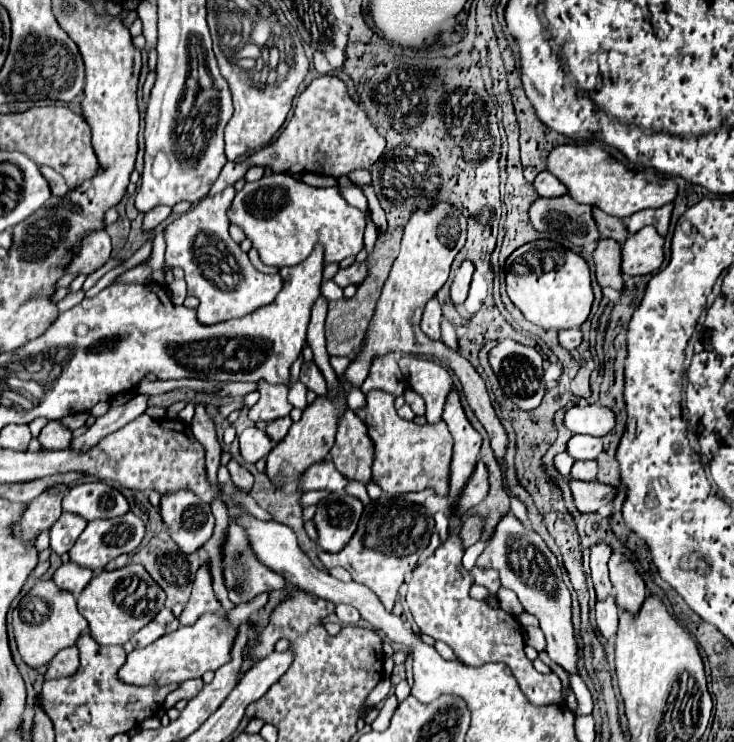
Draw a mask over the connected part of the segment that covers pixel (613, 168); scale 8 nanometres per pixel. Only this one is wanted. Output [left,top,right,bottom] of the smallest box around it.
[547,143,677,219]

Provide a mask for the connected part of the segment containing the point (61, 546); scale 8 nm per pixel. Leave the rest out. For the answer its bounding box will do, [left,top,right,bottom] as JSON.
[51,513,87,555]

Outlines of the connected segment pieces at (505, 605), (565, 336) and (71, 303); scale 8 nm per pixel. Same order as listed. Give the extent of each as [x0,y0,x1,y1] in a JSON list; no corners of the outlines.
[[499,587,523,615],[559,327,583,351],[57,291,85,311]]

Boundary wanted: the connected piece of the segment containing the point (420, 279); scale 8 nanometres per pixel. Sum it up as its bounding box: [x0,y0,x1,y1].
[345,201,509,483]

